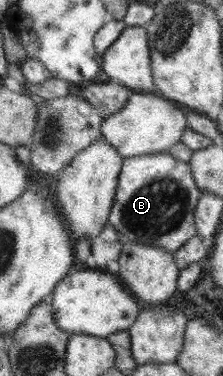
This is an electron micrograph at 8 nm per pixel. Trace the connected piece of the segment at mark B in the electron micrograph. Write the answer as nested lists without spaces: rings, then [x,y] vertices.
[[[167,152],[123,158],[108,224],[126,235],[128,242],[160,247],[174,254],[197,234],[194,213],[202,191],[198,189],[188,162]]]

